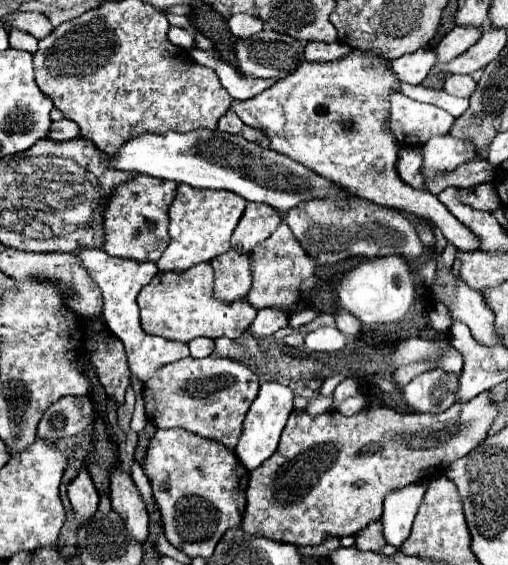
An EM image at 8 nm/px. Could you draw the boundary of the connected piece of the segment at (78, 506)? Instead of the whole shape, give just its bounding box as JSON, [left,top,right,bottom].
[68,467,98,523]

